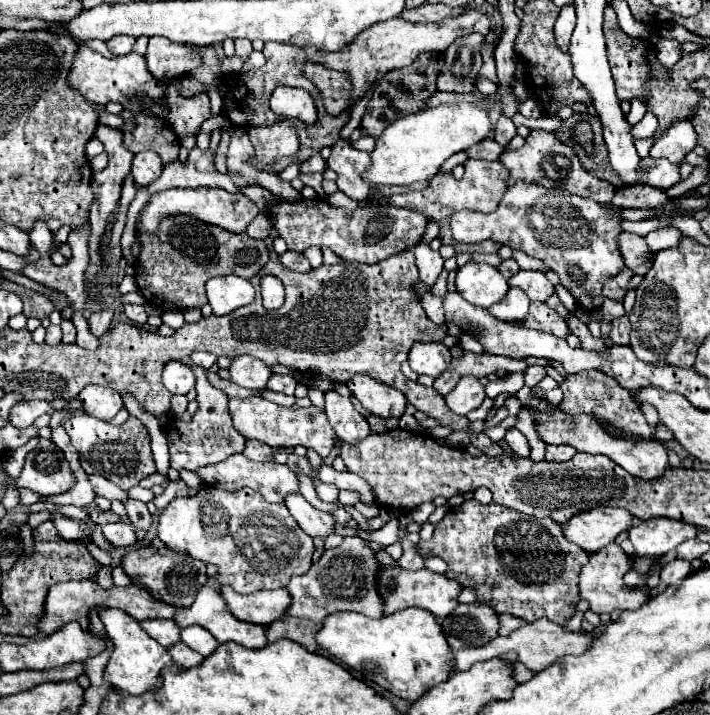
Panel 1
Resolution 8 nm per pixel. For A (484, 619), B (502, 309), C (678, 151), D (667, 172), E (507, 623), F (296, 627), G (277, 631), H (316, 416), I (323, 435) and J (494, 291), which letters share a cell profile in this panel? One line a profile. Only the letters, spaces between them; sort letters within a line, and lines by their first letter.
A
B
C
D
E
F G
H I
J

